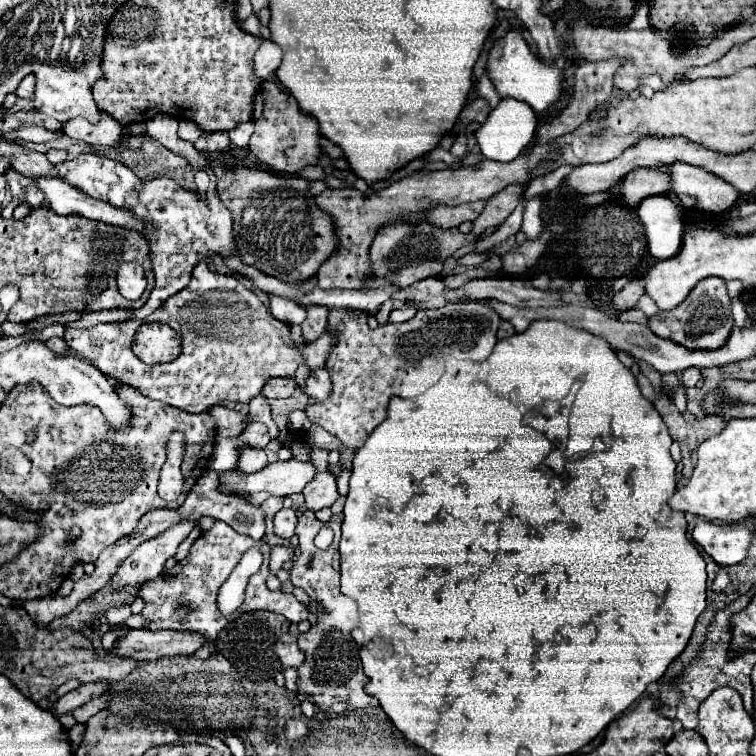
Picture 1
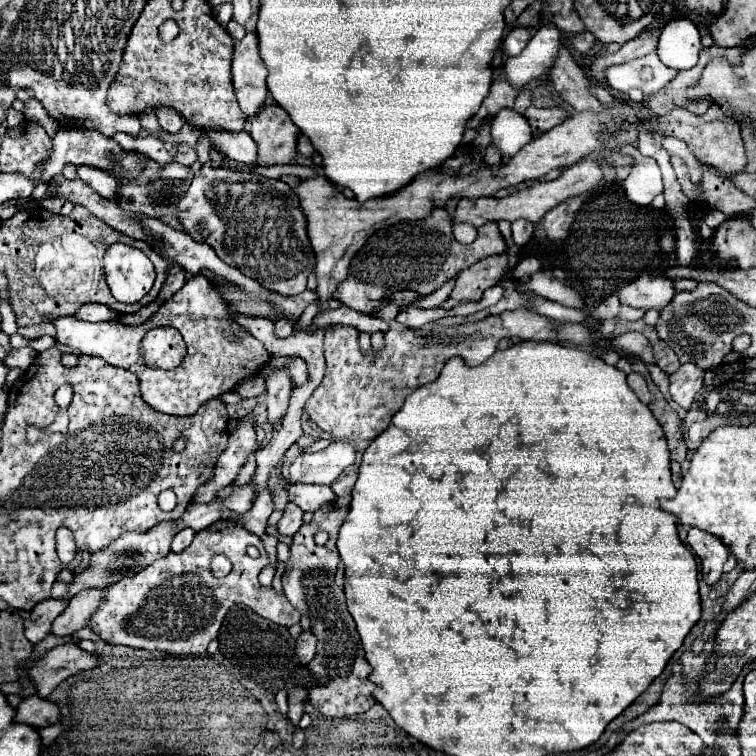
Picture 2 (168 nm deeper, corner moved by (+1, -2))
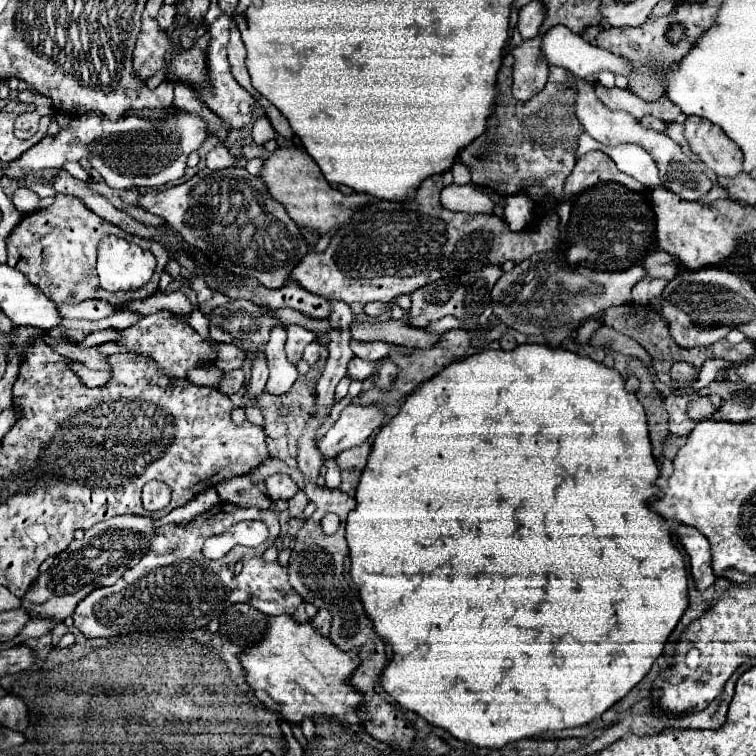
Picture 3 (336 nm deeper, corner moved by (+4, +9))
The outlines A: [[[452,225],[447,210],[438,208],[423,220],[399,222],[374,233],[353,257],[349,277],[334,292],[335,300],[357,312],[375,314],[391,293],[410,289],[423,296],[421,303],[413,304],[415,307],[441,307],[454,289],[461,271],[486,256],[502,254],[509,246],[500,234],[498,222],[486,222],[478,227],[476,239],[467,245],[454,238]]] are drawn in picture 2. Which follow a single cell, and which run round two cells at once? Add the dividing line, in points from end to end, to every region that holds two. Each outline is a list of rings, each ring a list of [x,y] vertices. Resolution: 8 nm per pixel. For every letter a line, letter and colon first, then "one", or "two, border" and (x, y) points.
A: two, border (458, 275), (454, 275), (423, 296)

